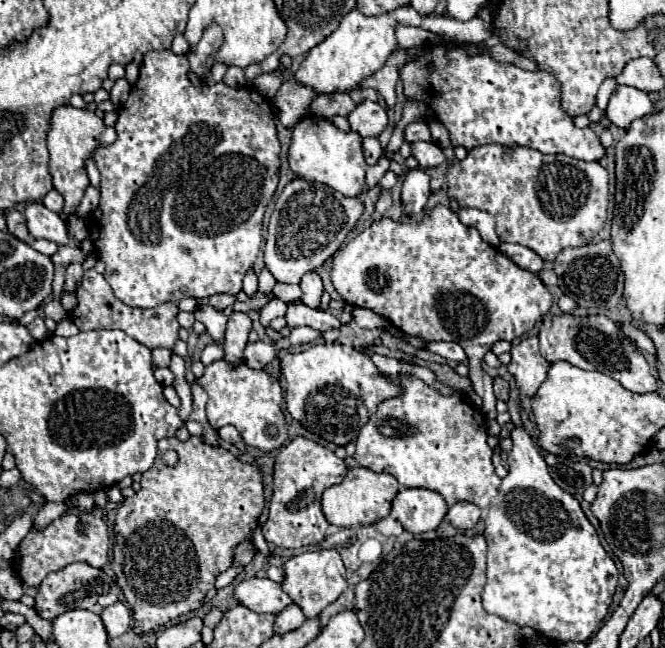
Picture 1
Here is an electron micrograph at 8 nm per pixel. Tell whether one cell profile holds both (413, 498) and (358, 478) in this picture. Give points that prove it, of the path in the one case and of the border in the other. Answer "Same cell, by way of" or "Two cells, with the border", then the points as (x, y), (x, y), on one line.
Two cells, with the border (389, 516), (389, 513), (392, 509), (393, 499), (397, 497), (401, 487)

